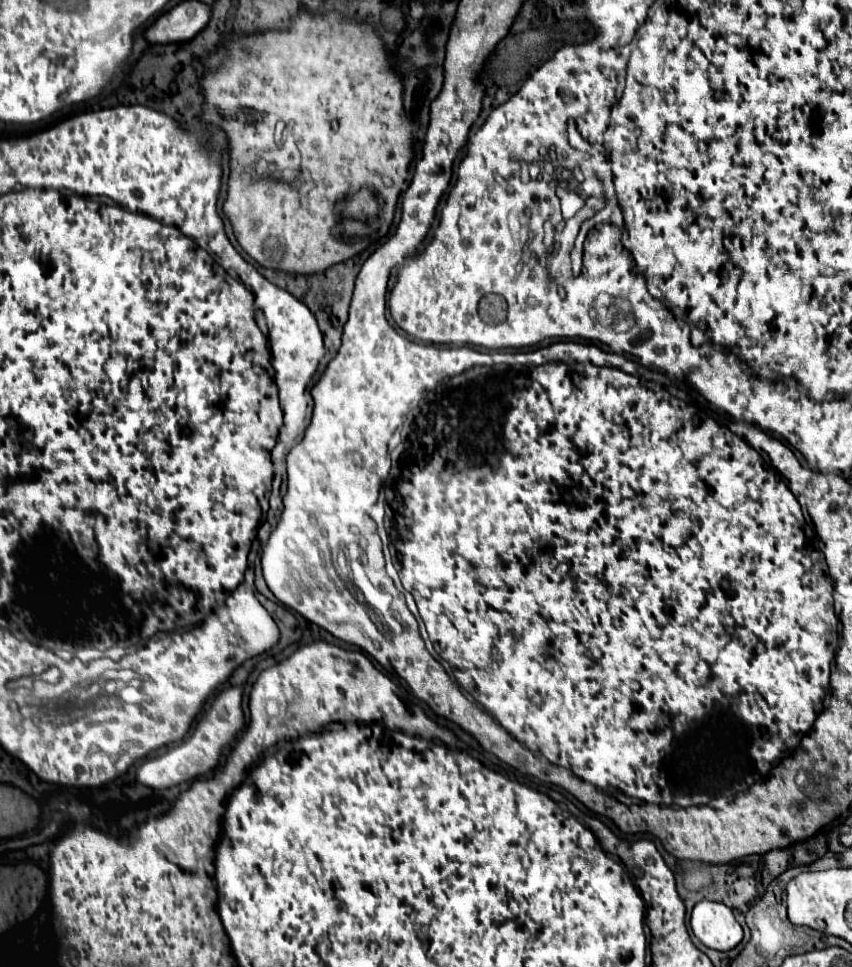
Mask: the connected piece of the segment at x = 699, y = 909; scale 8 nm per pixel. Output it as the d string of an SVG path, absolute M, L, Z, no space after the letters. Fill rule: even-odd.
M701 900L691 912L693 934L713 950L733 950L743 940L743 928L731 908L721 902Z

